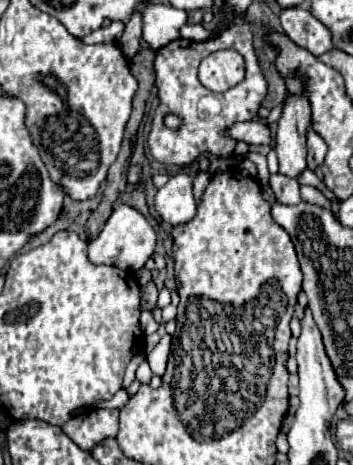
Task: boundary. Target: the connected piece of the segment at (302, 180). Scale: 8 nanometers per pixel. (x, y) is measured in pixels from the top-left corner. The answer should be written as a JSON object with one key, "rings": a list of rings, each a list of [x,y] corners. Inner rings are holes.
{"rings":[[[303,170],[303,174],[299,174],[299,178],[297,178],[297,182],[299,184],[309,184],[309,186],[313,186],[313,188],[319,188],[333,204],[337,204],[337,198],[335,198],[335,194],[323,184],[323,180],[319,180],[317,178],[317,174],[313,172],[313,170]]]}

